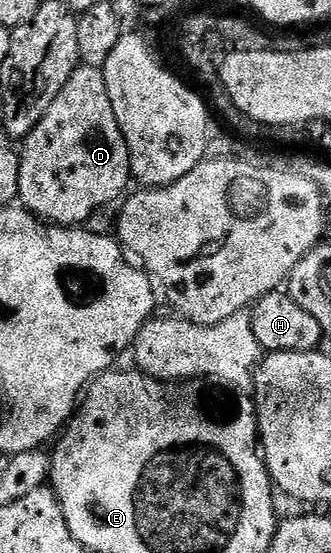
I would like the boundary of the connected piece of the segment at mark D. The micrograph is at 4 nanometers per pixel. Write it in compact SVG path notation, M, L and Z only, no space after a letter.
M81 64L76 67L70 80L66 80L66 88L58 92L54 104L46 108L46 116L38 120L34 132L23 139L21 146L24 147L18 150L19 205L48 224L76 228L87 223L88 217L98 212L98 208L113 205L125 193L123 190L127 188L128 182L133 181L126 136L122 136L122 128L118 128L118 116L114 116L114 104L110 104L110 92L106 92L104 71L98 66Z

